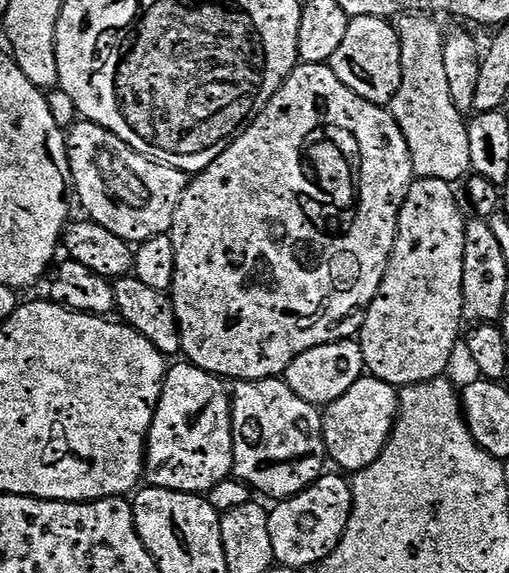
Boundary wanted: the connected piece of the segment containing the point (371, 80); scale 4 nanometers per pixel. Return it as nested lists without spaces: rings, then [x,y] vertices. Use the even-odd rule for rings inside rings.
[[[354,16],[348,21],[346,38],[334,50],[330,61],[334,74],[354,94],[366,102],[381,106],[391,105],[402,82],[402,46],[395,27],[382,16]]]

